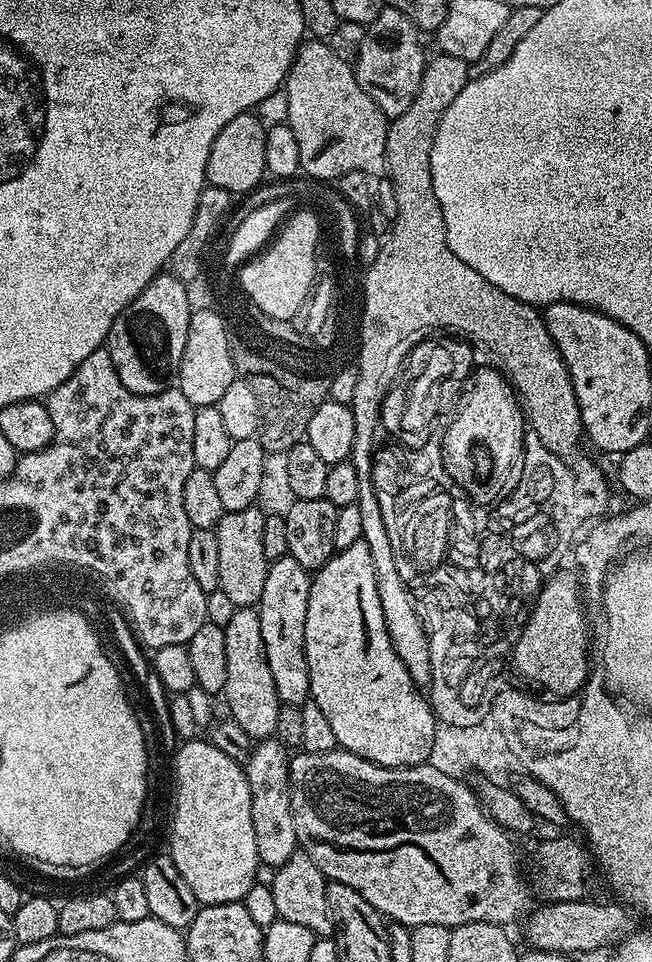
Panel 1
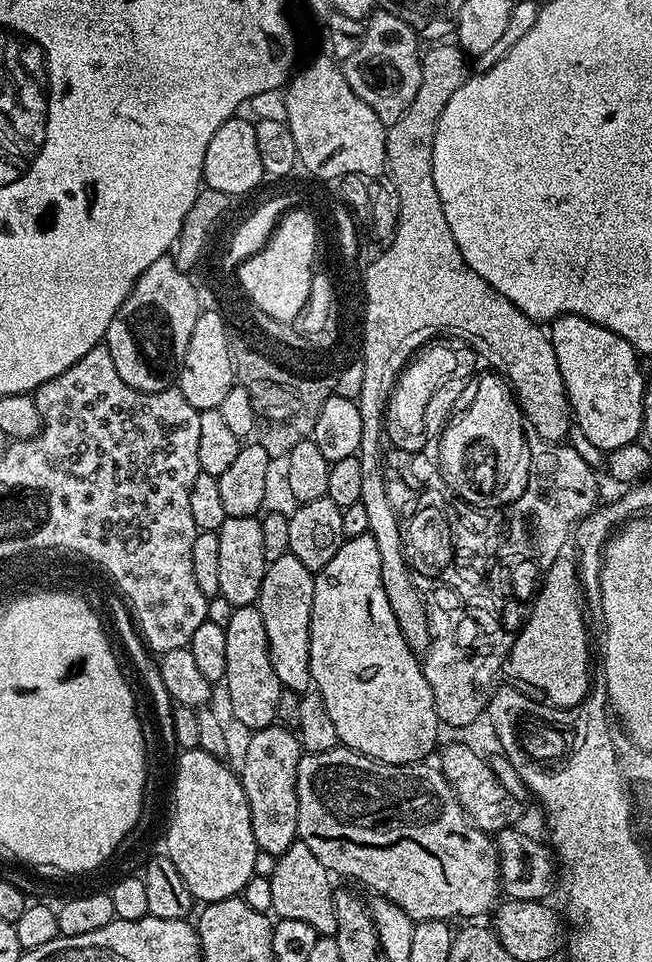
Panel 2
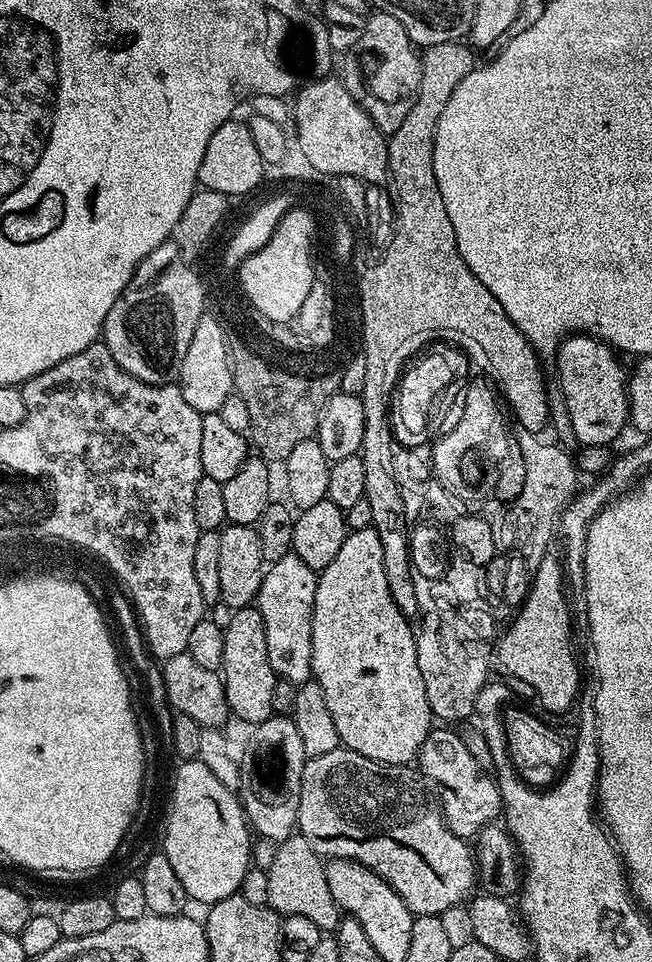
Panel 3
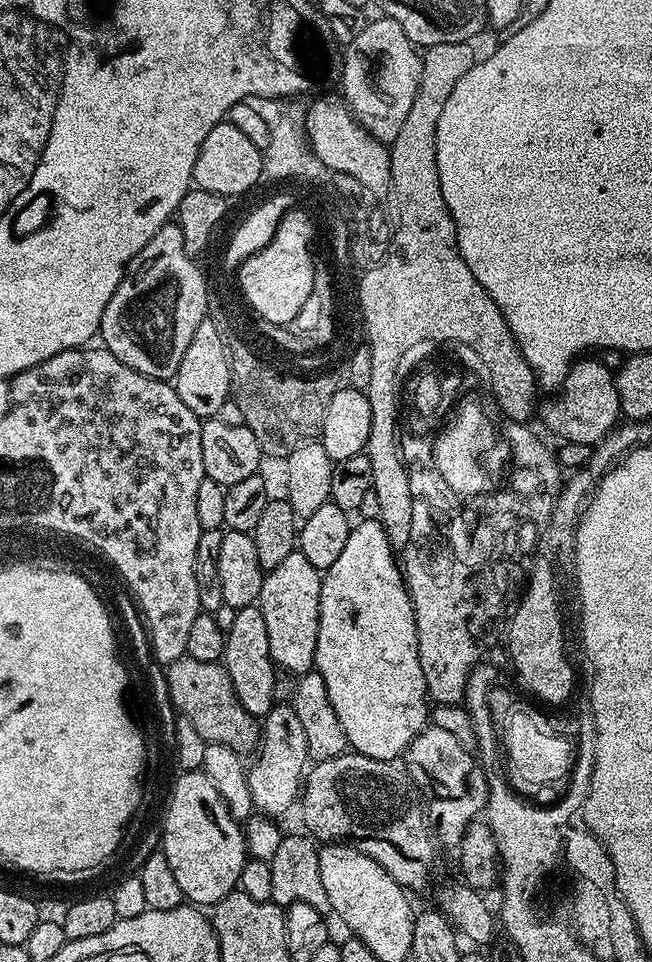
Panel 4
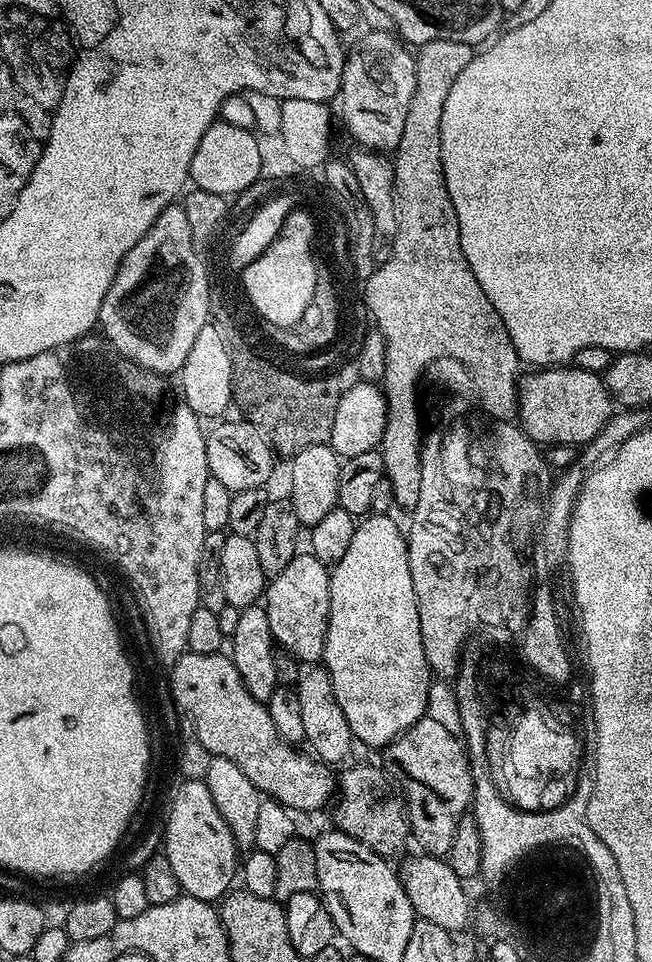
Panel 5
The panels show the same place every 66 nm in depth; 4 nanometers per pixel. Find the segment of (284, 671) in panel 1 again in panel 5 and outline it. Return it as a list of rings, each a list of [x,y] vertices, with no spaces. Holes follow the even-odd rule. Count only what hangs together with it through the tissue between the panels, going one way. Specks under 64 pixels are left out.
[[[297,551],[296,557],[289,562],[282,574],[271,577],[267,581],[262,603],[266,610],[266,618],[270,618],[270,634],[273,641],[281,649],[287,651],[301,665],[319,664],[323,661],[326,650],[326,630],[330,614],[330,568],[329,565],[318,562],[311,551]]]

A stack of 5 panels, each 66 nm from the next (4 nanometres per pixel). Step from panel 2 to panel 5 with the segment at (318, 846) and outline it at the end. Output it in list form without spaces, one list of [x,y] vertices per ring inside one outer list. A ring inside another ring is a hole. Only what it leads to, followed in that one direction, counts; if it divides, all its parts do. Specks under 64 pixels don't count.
[[[364,764],[361,768],[345,767],[344,773],[338,776],[338,795],[335,797],[334,805],[336,809],[332,812],[332,820],[337,829],[350,838],[360,840],[370,850],[374,850],[379,856],[392,858],[395,852],[400,852],[404,848],[404,839],[409,839],[410,825],[406,819],[406,805],[399,795],[392,793],[392,788],[388,785],[388,780],[384,777],[384,772],[380,768],[371,768],[370,765]]]

